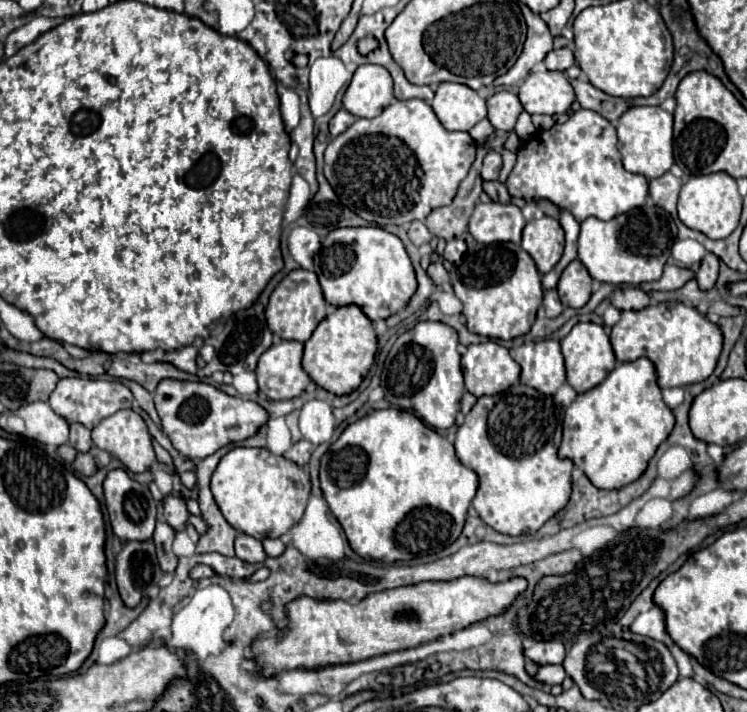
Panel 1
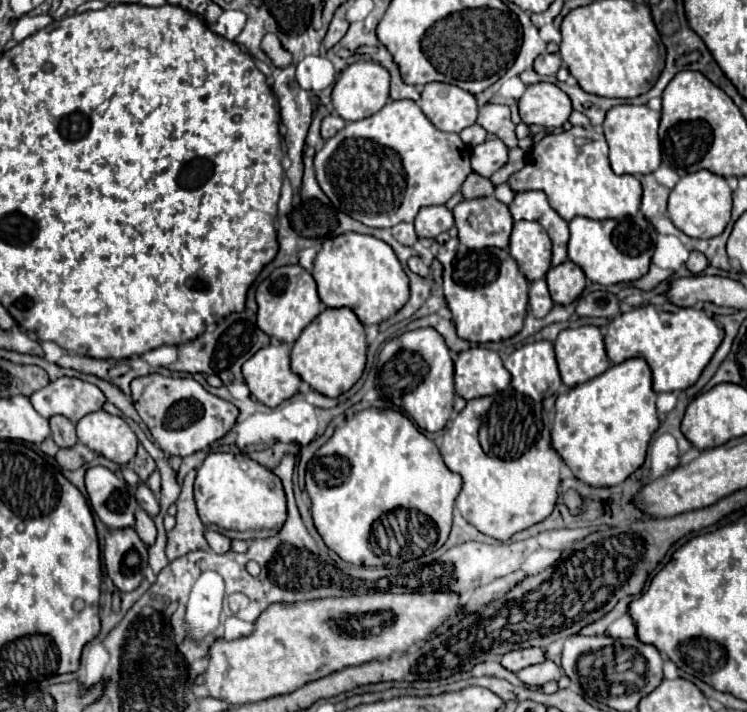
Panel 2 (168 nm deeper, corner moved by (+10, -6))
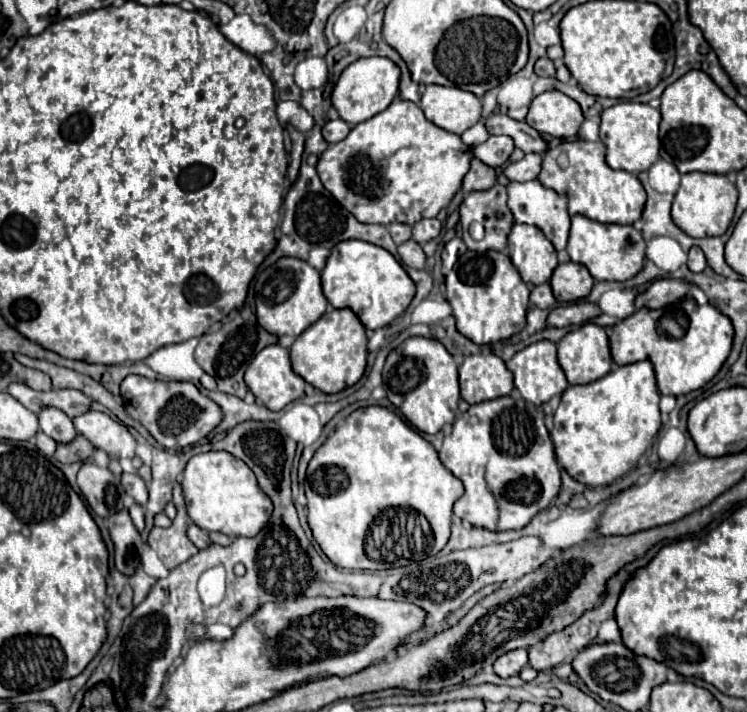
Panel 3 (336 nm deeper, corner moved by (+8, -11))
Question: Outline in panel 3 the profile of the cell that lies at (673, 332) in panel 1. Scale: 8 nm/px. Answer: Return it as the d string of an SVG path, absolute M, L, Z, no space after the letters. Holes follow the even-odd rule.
M695 299L669 307L669 311L651 311L643 307L613 325L609 335L611 357L617 365L629 365L645 359L651 361L659 393L675 397L691 393L713 379L731 351L731 341L731 321L713 305L697 305Z

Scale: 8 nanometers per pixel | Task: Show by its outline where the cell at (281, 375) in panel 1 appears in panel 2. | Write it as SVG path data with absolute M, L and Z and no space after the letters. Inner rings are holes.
M269 344L243 364L243 378L251 394L269 408L297 394L301 378L289 368L289 344Z

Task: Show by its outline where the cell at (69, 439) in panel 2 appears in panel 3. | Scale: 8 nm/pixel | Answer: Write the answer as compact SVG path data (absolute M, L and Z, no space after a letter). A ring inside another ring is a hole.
M45 407L39 413L39 427L43 433L53 437L61 445L71 443L77 437L73 421L63 411L59 411L55 407Z

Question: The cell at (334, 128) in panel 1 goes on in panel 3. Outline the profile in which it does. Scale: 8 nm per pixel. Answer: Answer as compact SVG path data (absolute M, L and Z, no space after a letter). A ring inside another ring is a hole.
M329 119L323 125L323 137L325 137L327 143L339 143L341 139L347 137L349 131L351 131L351 127L343 119Z

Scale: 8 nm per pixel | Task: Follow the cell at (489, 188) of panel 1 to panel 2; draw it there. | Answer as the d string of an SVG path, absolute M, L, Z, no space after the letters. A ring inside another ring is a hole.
M469 174L467 180L461 186L461 194L465 198L481 198L481 196L491 196L495 192L495 186L491 184L489 178L481 178L479 174Z

